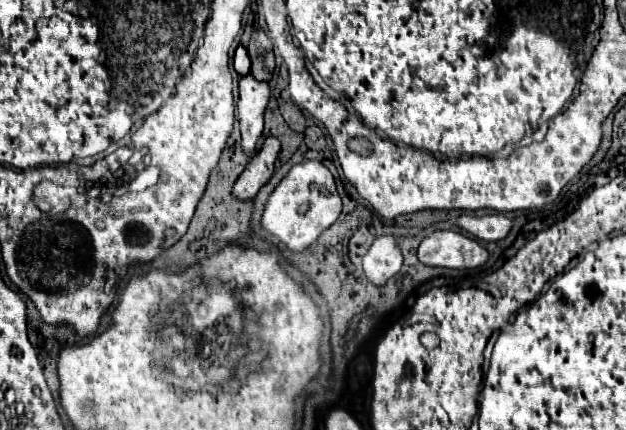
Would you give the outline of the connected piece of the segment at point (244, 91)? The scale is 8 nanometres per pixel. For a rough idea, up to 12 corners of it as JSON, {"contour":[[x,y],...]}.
{"contour":[[239,80],[241,148],[253,156],[263,134],[269,84]]}

